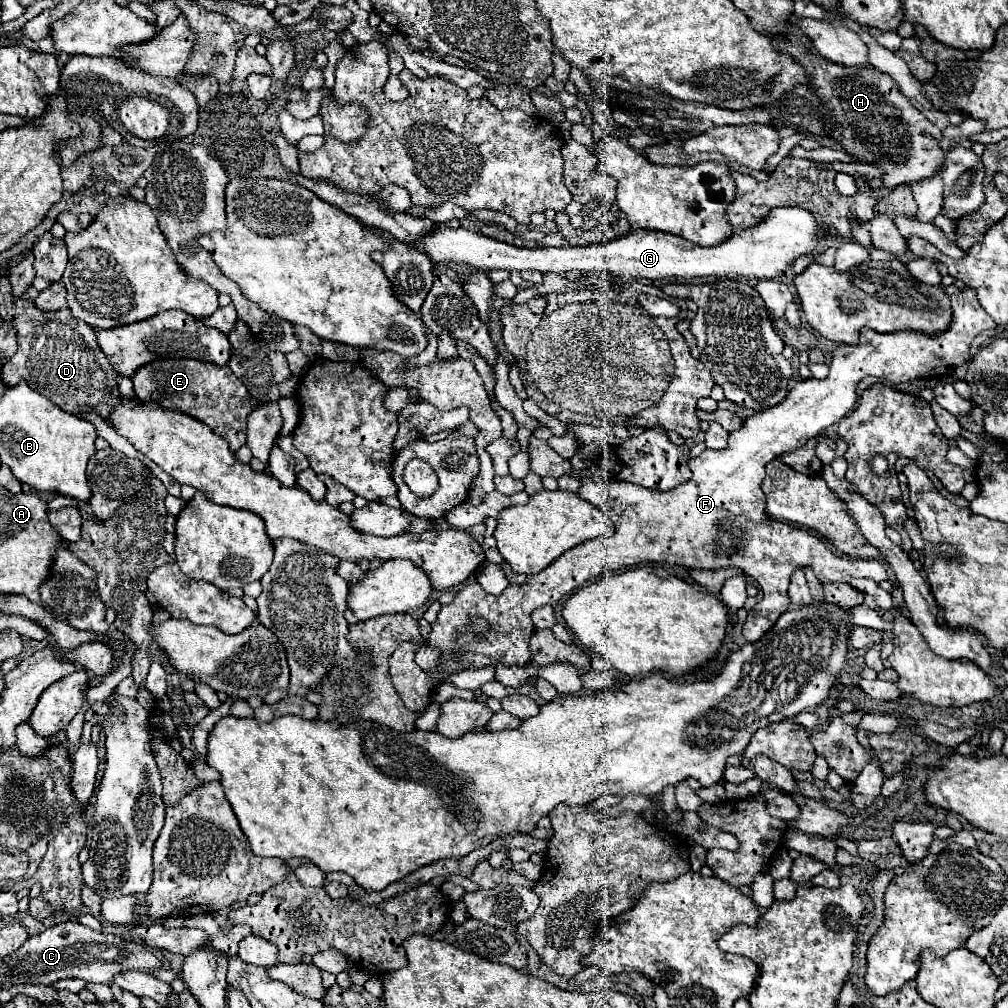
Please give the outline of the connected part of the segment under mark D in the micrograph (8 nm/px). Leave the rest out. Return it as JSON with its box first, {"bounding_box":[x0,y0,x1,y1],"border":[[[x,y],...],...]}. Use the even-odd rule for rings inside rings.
{"bounding_box":[1,309,119,421],"border":[[[33,309],[27,313],[31,319],[29,333],[19,333],[19,349],[17,353],[3,365],[1,381],[9,387],[27,381],[27,385],[53,401],[67,413],[87,411],[97,413],[107,421],[109,407],[119,403],[119,389],[117,389],[117,371],[111,367],[109,359],[101,353],[97,345],[97,337],[85,321],[75,319],[69,309],[59,311],[39,311]],[[41,339],[43,341],[37,341]]]}

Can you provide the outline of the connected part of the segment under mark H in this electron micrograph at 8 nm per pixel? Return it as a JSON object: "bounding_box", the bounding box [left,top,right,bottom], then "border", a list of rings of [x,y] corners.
{"bounding_box":[779,43,945,187],"border":[[[781,43],[779,49],[793,55],[795,61],[807,69],[817,95],[831,113],[833,137],[855,159],[881,167],[885,187],[897,187],[903,183],[911,185],[935,175],[945,157],[945,153],[939,149],[941,129],[929,123],[925,115],[911,105],[911,101],[897,89],[897,83],[889,75],[877,71],[873,65],[837,65],[819,55],[813,57],[813,53],[805,51],[805,47]]]}

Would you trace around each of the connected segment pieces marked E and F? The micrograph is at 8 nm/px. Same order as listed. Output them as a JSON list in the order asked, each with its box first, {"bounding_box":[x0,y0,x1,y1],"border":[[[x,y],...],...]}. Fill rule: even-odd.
[{"bounding_box":[131,359,253,451],"border":[[[163,359],[143,365],[131,377],[131,381],[139,399],[157,401],[167,409],[177,409],[203,421],[213,429],[213,433],[229,441],[231,451],[237,451],[245,443],[245,417],[253,409],[253,405],[243,381],[237,375],[233,375],[233,371],[227,365],[213,365],[197,359]]]},{"bounding_box":[429,287,997,673],"border":[[[969,287],[951,297],[951,311],[953,311],[953,315],[951,315],[949,329],[935,333],[935,335],[913,333],[913,331],[873,333],[871,329],[861,329],[861,337],[859,337],[857,345],[841,345],[833,351],[827,379],[811,377],[811,379],[795,381],[795,385],[789,389],[787,397],[779,405],[763,409],[763,411],[747,417],[743,421],[743,427],[729,435],[729,445],[725,449],[721,449],[721,451],[705,449],[699,457],[691,459],[689,469],[693,475],[691,475],[691,481],[687,481],[685,485],[677,485],[671,491],[655,491],[655,489],[631,485],[627,481],[611,481],[611,501],[609,501],[609,507],[605,513],[615,523],[615,527],[617,527],[615,533],[609,537],[585,541],[585,543],[569,549],[569,553],[563,553],[553,565],[549,565],[541,573],[529,577],[529,581],[525,585],[509,585],[501,595],[485,593],[479,583],[471,583],[471,585],[461,587],[455,601],[441,607],[437,621],[433,623],[433,629],[429,635],[431,645],[441,651],[441,673],[457,673],[457,671],[467,669],[467,667],[487,667],[487,665],[519,665],[519,667],[527,665],[531,661],[529,637],[533,635],[533,621],[531,621],[533,609],[547,605],[547,603],[555,605],[557,601],[561,601],[561,597],[565,597],[567,593],[571,595],[573,591],[587,585],[591,579],[603,575],[605,571],[619,571],[619,569],[625,569],[631,565],[641,565],[647,561],[683,565],[689,569],[737,567],[737,569],[745,571],[745,575],[749,575],[751,579],[757,581],[757,585],[763,593],[761,603],[757,603],[753,607],[753,611],[749,611],[747,621],[743,625],[743,637],[747,641],[757,641],[765,631],[769,631],[775,625],[777,617],[789,607],[787,587],[789,587],[789,577],[797,567],[807,567],[807,565],[813,567],[815,575],[821,583],[833,583],[833,581],[845,583],[851,577],[869,577],[877,583],[883,579],[889,579],[887,569],[879,561],[857,559],[857,557],[853,557],[853,559],[851,557],[837,557],[837,555],[833,555],[833,551],[829,551],[829,547],[819,537],[811,535],[809,531],[803,531],[803,529],[791,527],[787,523],[769,519],[765,513],[766,496],[761,489],[761,483],[765,479],[765,469],[769,461],[773,461],[775,457],[779,457],[785,451],[793,451],[793,449],[803,447],[811,437],[817,437],[819,433],[823,433],[827,427],[835,425],[839,419],[843,419],[853,409],[853,405],[857,401],[855,387],[863,377],[883,375],[887,381],[893,381],[893,383],[905,383],[911,379],[931,379],[931,377],[943,379],[943,377],[949,377],[955,367],[965,365],[971,357],[971,353],[969,353],[971,341],[977,335],[981,335],[983,331],[995,331],[997,323],[985,313],[981,303],[977,301],[977,293],[973,293],[973,289],[969,289]],[[725,523],[737,525],[739,529],[731,529],[731,533],[729,533],[729,531],[725,531]],[[473,615],[481,615],[491,623],[489,637],[475,639],[469,633],[467,623],[469,623],[469,617],[473,617]],[[455,651],[465,651],[461,663],[455,663],[455,659],[453,659]]]}]

